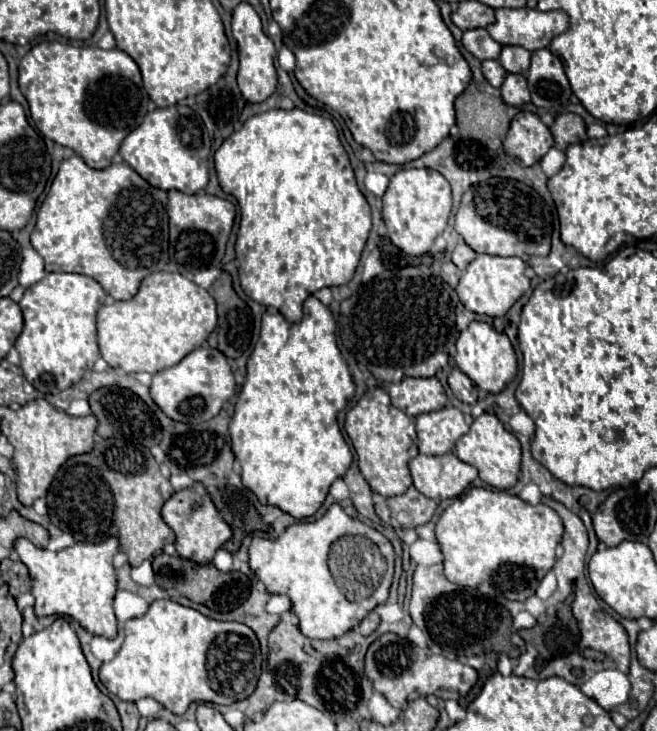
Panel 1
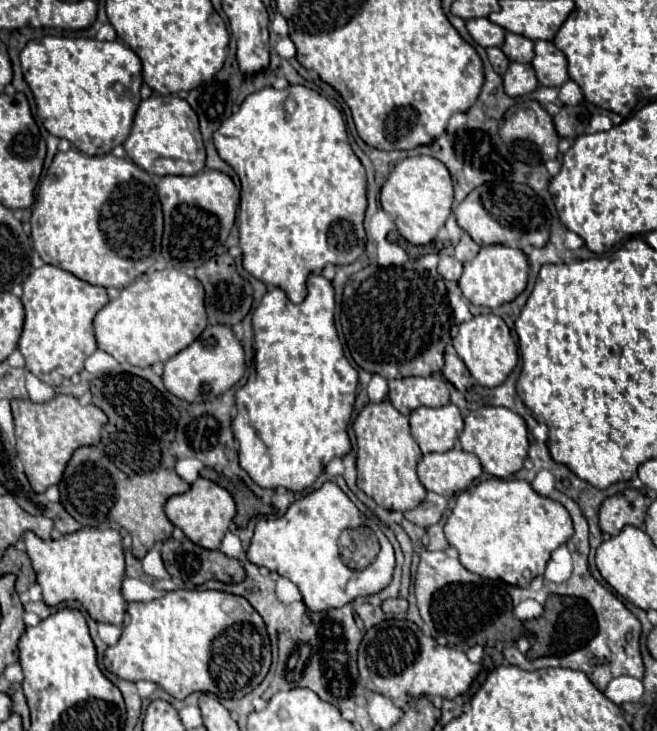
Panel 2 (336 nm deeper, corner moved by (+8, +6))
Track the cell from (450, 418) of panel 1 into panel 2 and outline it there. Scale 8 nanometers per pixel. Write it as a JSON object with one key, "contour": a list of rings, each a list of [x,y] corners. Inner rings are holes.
{"contour":[[[455,404],[427,408],[421,406],[411,412],[411,434],[423,454],[447,452],[463,432],[463,418]]]}

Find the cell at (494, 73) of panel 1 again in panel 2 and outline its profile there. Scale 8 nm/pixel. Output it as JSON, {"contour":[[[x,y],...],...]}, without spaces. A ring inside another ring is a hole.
{"contour":[[[487,48],[487,56],[489,56],[489,62],[491,62],[491,66],[495,68],[495,72],[503,74],[503,72],[507,70],[509,60],[507,60],[507,56],[501,52],[501,48]]]}

